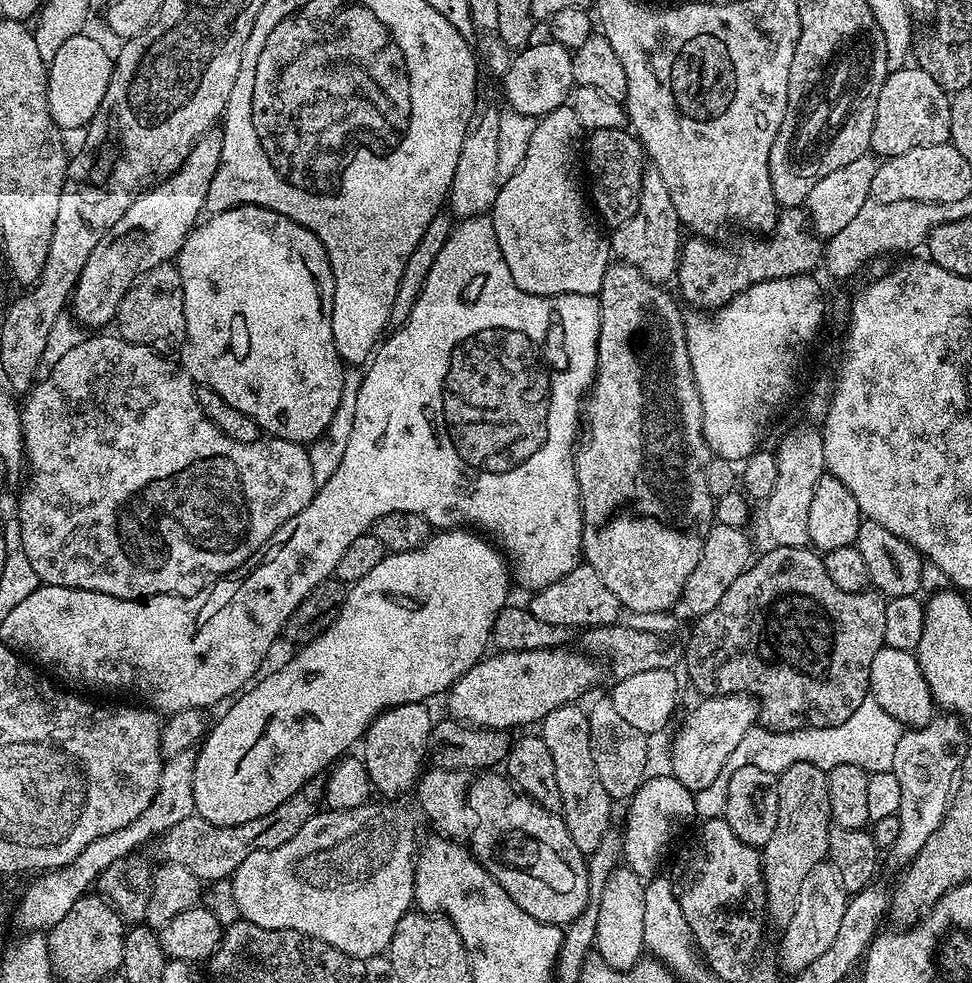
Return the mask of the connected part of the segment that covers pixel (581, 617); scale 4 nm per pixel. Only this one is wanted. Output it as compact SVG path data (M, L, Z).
M581 562L570 574L558 578L558 582L550 582L550 586L535 589L531 593L532 601L527 601L527 608L534 618L542 622L550 622L554 626L566 626L577 630L601 628L607 624L613 625L621 619L622 609L618 598L606 582L598 575L598 570L587 562Z

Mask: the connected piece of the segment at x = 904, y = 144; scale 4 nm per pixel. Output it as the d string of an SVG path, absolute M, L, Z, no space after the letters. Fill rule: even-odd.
M905 66L893 68L878 90L878 110L874 113L874 134L870 134L871 151L887 158L906 154L914 146L938 146L950 141L949 93L928 71L927 67Z

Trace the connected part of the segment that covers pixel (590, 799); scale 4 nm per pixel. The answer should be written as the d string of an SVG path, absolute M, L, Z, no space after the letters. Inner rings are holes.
M579 703L563 704L558 706L558 710L550 710L546 718L538 725L538 735L546 742L546 750L550 750L550 758L554 758L554 774L558 777L558 790L560 791L560 807L566 830L570 830L570 839L574 841L574 846L585 854L590 854L598 850L602 843L602 838L613 827L612 808L614 802L606 794L602 782L598 782L598 770L594 766L594 754L592 753L592 743L590 742L590 722L587 711Z

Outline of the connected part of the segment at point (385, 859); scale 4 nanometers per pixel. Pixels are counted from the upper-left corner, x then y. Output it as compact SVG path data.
M369 802L357 808L347 808L346 810L320 810L316 815L290 838L290 842L285 842L282 846L274 846L274 850L258 850L238 866L238 870L230 877L232 886L232 897L236 903L237 913L243 919L254 923L256 926L265 927L266 930L290 930L297 931L298 934L308 935L310 938L320 939L340 951L344 951L354 958L365 962L371 961L371 956L387 953L388 944L394 938L394 930L398 922L406 915L414 904L414 874L416 873L416 858L418 852L418 839L412 833L412 828L408 825L408 820L404 817L404 812L400 808L395 808L395 803L380 802L375 804Z

